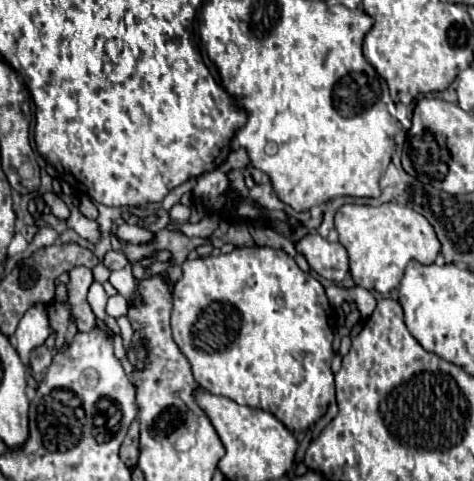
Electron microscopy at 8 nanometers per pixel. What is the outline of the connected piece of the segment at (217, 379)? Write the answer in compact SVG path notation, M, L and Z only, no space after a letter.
M236 247L228 255L184 261L182 269L184 277L172 289L172 333L178 349L192 365L196 383L240 405L270 411L292 433L314 425L334 401L334 375L330 369L334 311L320 281L304 273L288 253L272 247Z

